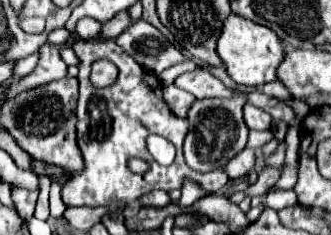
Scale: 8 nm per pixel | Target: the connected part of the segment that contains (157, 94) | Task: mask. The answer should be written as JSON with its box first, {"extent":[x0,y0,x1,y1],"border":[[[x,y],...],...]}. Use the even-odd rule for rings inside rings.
{"extent":[61,38,229,207],"border":[[[95,38],[95,41],[83,41],[83,39],[77,39],[77,59],[79,59],[79,105],[77,105],[77,145],[81,149],[81,155],[83,155],[83,171],[79,173],[73,173],[71,177],[65,177],[65,181],[61,183],[61,197],[63,197],[63,203],[67,207],[109,207],[113,203],[133,203],[135,199],[139,199],[141,195],[153,191],[153,189],[163,189],[163,191],[171,191],[171,189],[181,189],[181,181],[185,177],[191,177],[195,179],[203,189],[211,191],[211,193],[217,193],[229,179],[225,175],[225,171],[213,171],[213,173],[195,173],[191,171],[187,165],[185,165],[185,159],[183,159],[183,151],[181,151],[181,145],[183,145],[183,137],[187,133],[187,121],[181,119],[181,117],[175,117],[165,99],[163,99],[163,93],[161,93],[161,83],[155,75],[149,75],[143,71],[143,67],[139,63],[135,63],[119,45],[115,45],[113,39],[100,39]],[[99,59],[107,59],[111,61],[117,69],[119,69],[119,75],[115,79],[113,85],[109,87],[103,87],[103,89],[95,89],[89,75],[91,75],[91,65]],[[151,133],[157,133],[157,135],[163,135],[167,137],[175,149],[177,149],[177,155],[175,155],[175,161],[169,165],[169,167],[163,167],[159,165],[151,153],[147,151],[145,147],[145,139],[147,135]],[[129,157],[141,157],[145,161],[151,163],[151,169],[147,175],[135,175],[127,169],[127,159]]]}

